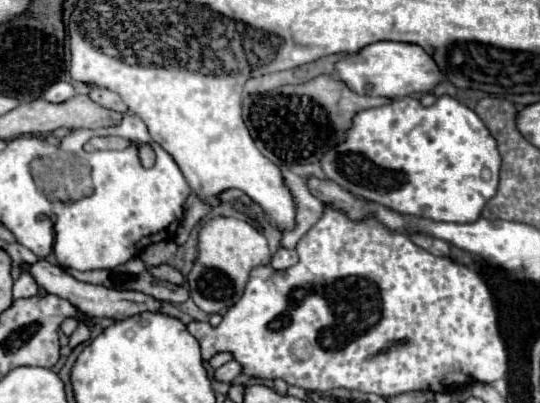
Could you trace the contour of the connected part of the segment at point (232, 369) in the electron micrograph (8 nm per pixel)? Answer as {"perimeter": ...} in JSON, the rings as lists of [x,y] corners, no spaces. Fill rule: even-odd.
{"perimeter":[[[230,361],[230,363],[226,363],[214,371],[214,379],[222,381],[222,383],[230,383],[238,375],[240,375],[240,365],[236,365],[236,361]]]}

